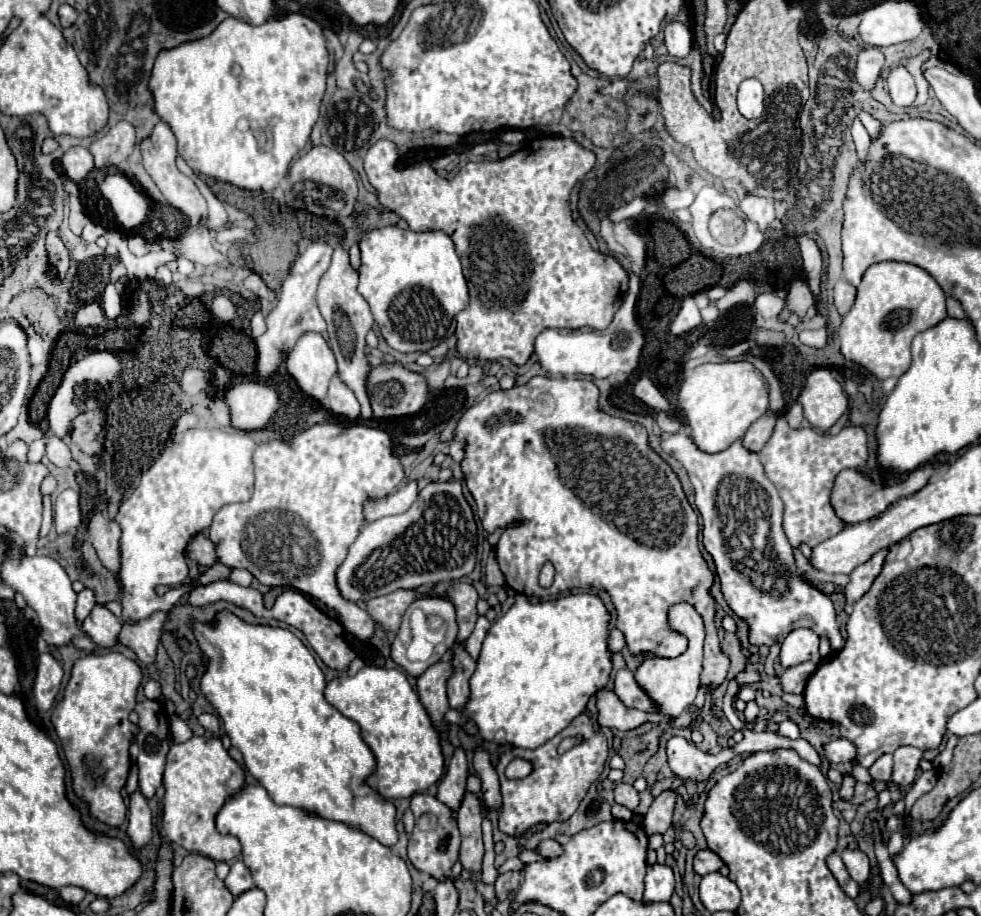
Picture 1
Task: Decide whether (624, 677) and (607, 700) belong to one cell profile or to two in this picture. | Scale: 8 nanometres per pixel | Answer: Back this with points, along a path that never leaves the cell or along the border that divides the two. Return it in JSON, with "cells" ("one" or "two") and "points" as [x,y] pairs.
{"cells":"two","points":[[614,691],[616,693],[616,696],[618,696],[618,698],[628,708],[633,708],[636,710],[641,710],[649,713],[654,713],[656,711]]}

